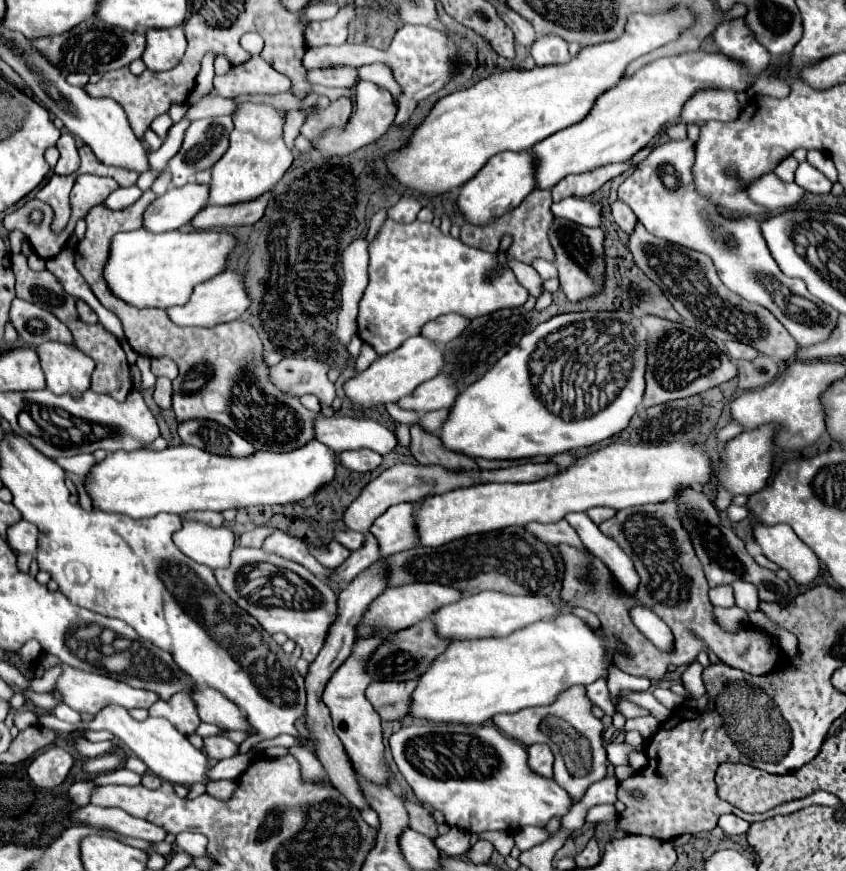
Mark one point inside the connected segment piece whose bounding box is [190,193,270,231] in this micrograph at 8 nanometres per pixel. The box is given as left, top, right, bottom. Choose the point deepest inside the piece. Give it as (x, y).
(234, 215)

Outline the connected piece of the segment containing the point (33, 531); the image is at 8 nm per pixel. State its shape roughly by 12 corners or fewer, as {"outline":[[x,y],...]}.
{"outline":[[30,521],[8,529],[8,545],[16,553],[34,553],[38,529]]}

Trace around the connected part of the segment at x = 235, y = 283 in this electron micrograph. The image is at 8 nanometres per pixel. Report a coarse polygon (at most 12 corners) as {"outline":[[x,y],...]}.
{"outline":[[224,271],[168,307],[178,327],[216,327],[250,305],[242,275]]}

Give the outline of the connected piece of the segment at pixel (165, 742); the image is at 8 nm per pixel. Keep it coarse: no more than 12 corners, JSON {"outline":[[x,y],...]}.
{"outline":[[106,705],[84,725],[112,731],[164,781],[206,783],[208,757],[166,719]]}

